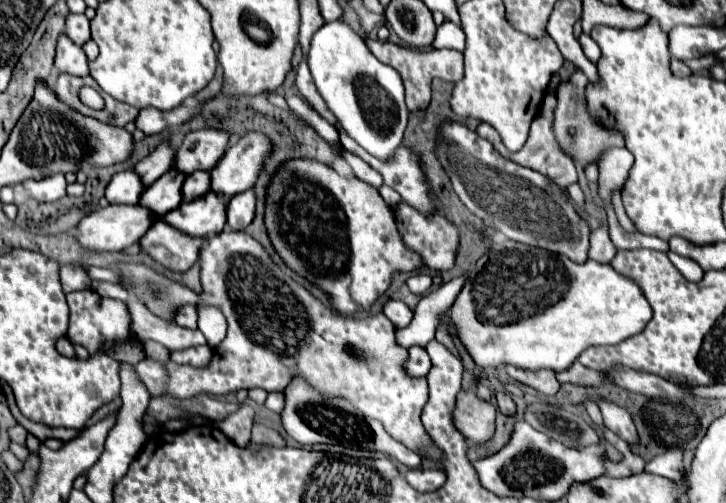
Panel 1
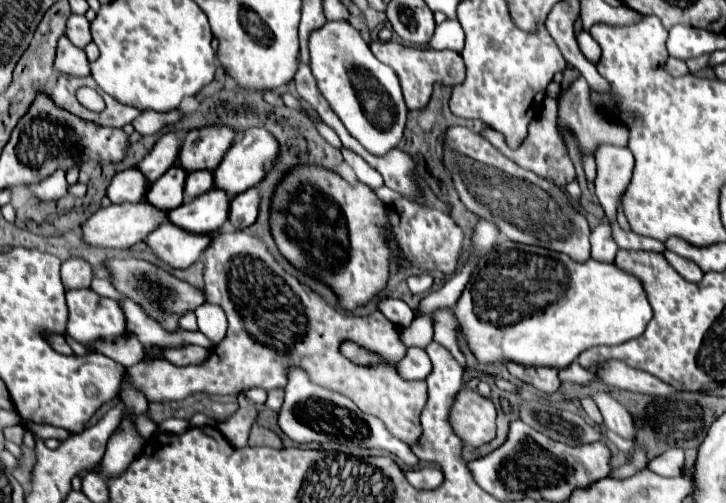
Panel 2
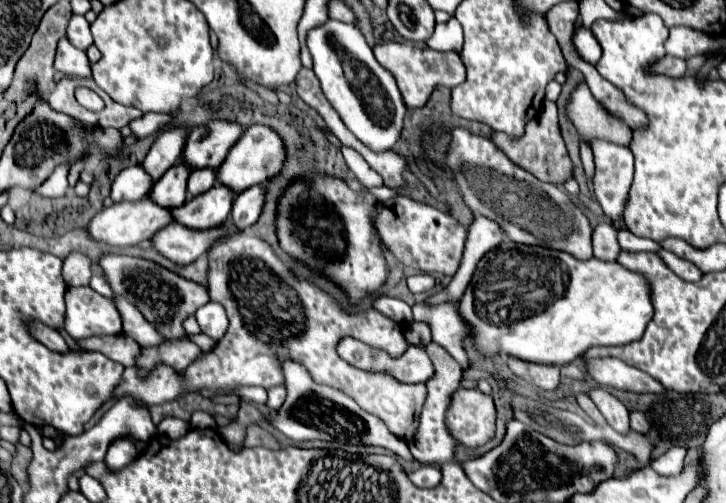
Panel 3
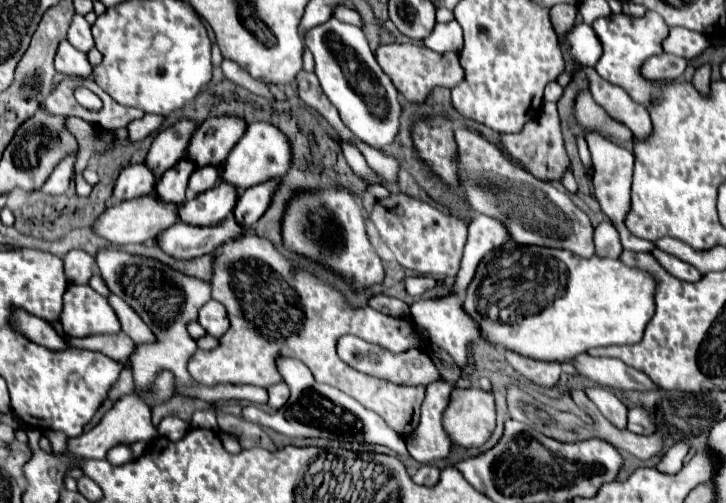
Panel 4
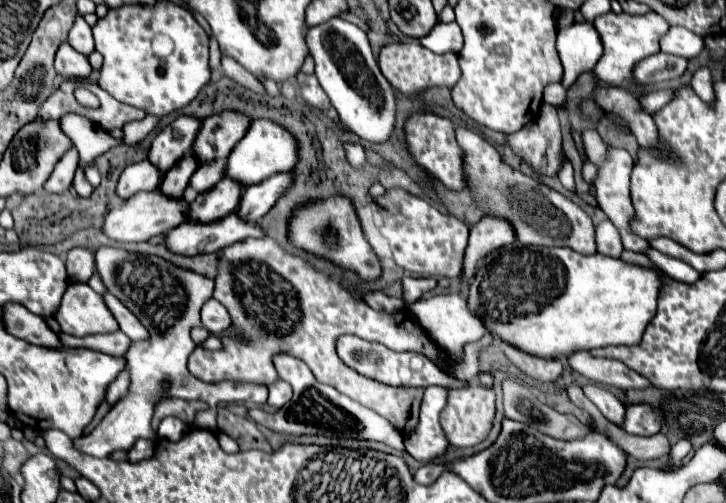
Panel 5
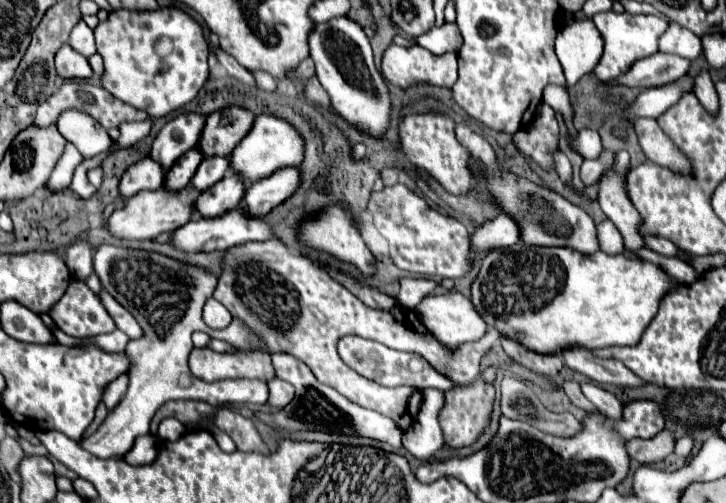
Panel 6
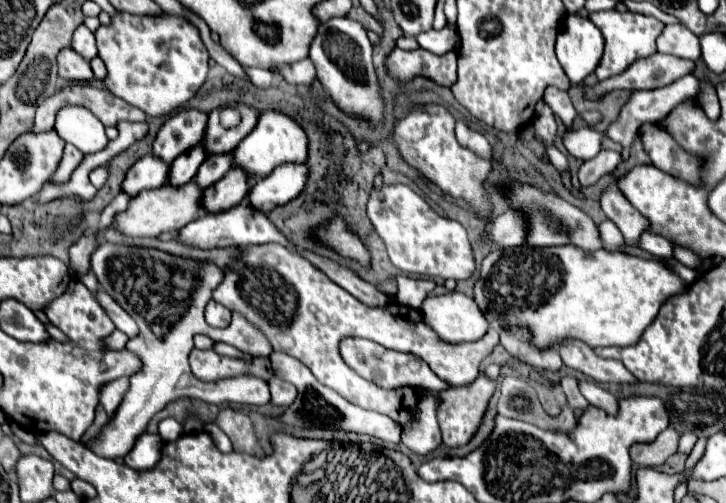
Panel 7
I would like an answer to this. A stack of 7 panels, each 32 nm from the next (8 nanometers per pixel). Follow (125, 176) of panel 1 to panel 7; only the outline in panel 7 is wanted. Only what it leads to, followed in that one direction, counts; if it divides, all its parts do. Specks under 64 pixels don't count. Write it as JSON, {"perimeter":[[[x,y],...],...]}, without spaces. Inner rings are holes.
{"perimeter":[[[148,154],[128,170],[122,182],[122,192],[126,192],[128,196],[136,196],[142,190],[160,188],[168,182],[168,172],[170,168],[162,160],[156,160],[156,156]]]}

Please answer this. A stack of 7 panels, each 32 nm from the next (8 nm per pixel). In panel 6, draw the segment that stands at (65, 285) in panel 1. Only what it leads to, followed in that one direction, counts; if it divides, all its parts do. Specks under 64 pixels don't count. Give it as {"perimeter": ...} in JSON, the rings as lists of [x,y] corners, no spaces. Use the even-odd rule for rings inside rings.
{"perimeter":[[[74,244],[66,250],[66,266],[76,280],[86,280],[94,272],[92,256],[94,252],[88,244]]]}

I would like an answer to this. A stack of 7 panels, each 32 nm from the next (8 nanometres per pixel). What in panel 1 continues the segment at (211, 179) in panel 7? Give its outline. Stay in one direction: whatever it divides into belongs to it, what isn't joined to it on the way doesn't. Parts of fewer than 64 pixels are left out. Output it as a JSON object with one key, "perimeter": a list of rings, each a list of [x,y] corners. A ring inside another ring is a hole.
{"perimeter":[[[194,172],[192,176],[186,176],[184,186],[182,186],[182,200],[184,202],[192,202],[196,198],[200,198],[202,194],[208,192],[208,172]]]}

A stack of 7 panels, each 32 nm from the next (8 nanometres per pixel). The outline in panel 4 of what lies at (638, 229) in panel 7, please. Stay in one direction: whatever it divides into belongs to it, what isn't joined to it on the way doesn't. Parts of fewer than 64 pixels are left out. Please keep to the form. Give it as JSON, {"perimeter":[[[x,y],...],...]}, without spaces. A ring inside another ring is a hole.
{"perimeter":[[[586,134],[586,142],[588,148],[592,152],[592,162],[594,162],[594,196],[602,206],[602,212],[612,220],[612,224],[616,226],[618,234],[620,234],[620,242],[624,250],[632,250],[632,252],[650,252],[650,240],[632,236],[632,232],[628,232],[626,224],[624,224],[624,216],[626,210],[630,208],[630,184],[632,184],[632,170],[634,170],[634,156],[630,150],[616,146],[614,142],[598,136],[598,134]]]}

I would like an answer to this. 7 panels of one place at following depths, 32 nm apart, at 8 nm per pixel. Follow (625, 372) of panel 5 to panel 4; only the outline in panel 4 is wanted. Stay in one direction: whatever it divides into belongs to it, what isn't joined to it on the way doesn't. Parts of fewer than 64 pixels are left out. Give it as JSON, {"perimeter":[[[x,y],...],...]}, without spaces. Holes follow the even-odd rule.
{"perimeter":[[[580,354],[574,360],[574,366],[586,378],[598,382],[600,386],[610,386],[618,390],[658,390],[644,372],[624,364],[618,358],[592,358],[588,354]]]}

